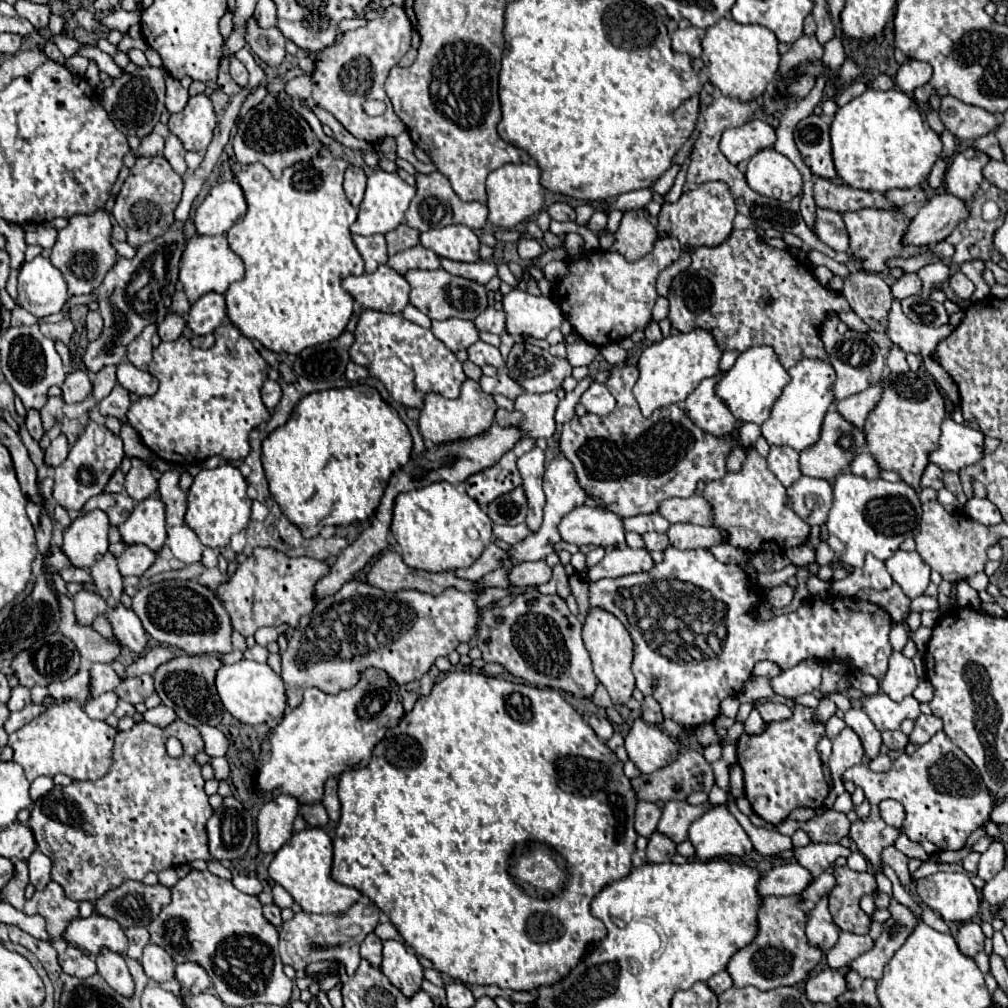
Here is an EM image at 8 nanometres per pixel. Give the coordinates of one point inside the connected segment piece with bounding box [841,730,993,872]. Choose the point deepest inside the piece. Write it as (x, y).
(939, 807)

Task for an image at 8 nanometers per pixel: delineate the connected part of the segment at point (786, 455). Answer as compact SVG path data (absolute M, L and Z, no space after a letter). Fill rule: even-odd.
M771 446L767 456L769 470L783 486L791 486L799 476L799 454L789 446Z

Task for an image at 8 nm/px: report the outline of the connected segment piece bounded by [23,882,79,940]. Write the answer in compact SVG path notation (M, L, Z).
M49 882L49 884L45 886L45 890L35 892L33 898L25 902L25 910L23 910L23 912L25 912L25 914L41 914L41 916L45 918L45 922L47 922L47 932L51 934L51 938L53 938L53 940L63 940L63 932L65 932L67 924L69 924L71 920L75 920L77 914L79 914L79 904L77 904L75 900L69 900L69 898L65 896L63 888L61 888L57 882Z

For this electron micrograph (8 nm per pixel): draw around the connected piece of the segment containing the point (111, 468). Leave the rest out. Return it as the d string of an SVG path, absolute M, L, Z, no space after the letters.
M89 420L83 434L77 438L73 448L69 450L67 460L55 468L55 486L53 486L55 502L69 512L79 512L91 496L97 496L103 492L105 484L109 482L111 474L115 474L115 470L121 466L123 458L125 458L125 452L123 452L121 438L115 436L105 426L99 426L97 422Z

